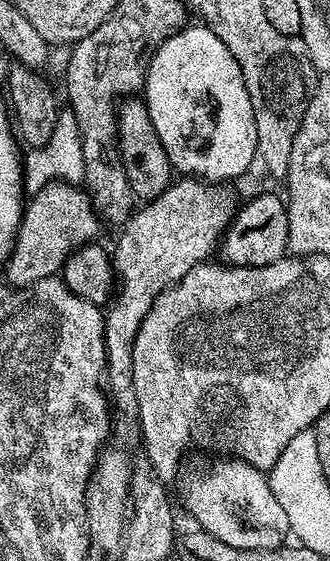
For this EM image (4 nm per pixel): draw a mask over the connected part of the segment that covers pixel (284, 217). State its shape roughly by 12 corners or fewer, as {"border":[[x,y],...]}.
{"border":[[260,191],[235,210],[223,264],[266,267],[288,253],[288,207]]}

